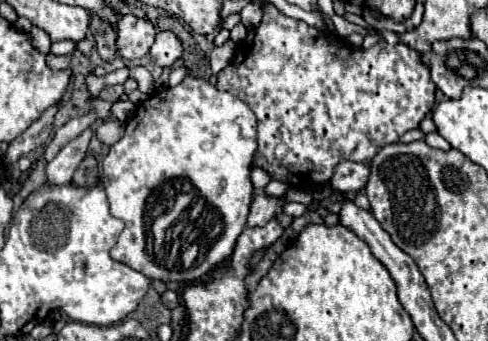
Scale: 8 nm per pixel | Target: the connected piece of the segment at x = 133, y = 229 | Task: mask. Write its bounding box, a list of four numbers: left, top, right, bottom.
[103,75,257,283]

